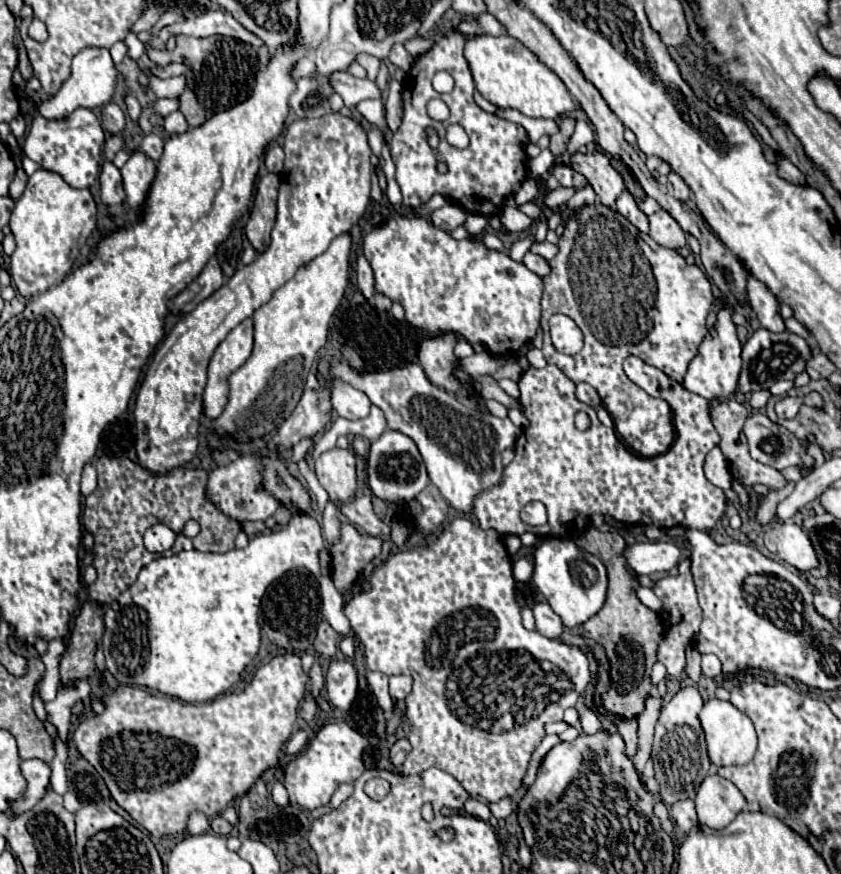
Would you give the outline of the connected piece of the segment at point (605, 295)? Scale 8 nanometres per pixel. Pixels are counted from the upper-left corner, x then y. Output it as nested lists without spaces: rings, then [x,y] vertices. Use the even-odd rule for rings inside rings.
[[[584,205],[580,211],[572,211],[564,233],[558,241],[558,255],[548,261],[550,273],[542,277],[544,281],[544,295],[542,295],[542,331],[544,331],[544,357],[552,365],[556,365],[566,377],[570,377],[574,383],[588,383],[592,385],[602,403],[606,405],[616,433],[622,437],[622,441],[636,451],[642,457],[656,457],[668,449],[674,441],[674,429],[672,429],[672,413],[670,405],[664,399],[654,399],[646,391],[642,391],[638,385],[634,385],[622,369],[622,363],[626,357],[636,355],[644,363],[654,365],[656,369],[664,371],[670,379],[682,383],[688,363],[694,359],[698,345],[708,335],[706,329],[706,315],[714,303],[712,287],[706,275],[696,265],[688,265],[678,251],[664,249],[660,245],[650,247],[642,233],[618,211],[608,209],[606,205]],[[556,313],[568,315],[576,321],[576,325],[584,333],[584,347],[576,355],[564,355],[558,353],[552,347],[550,335],[548,335],[548,319]]]

